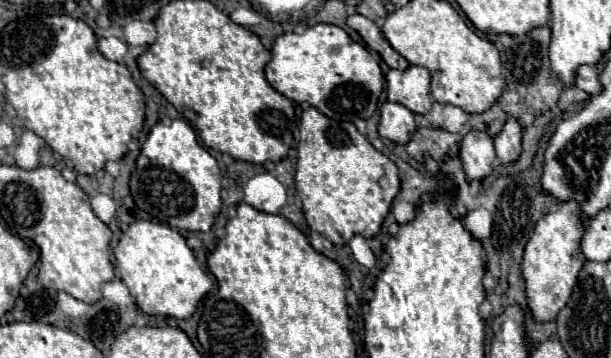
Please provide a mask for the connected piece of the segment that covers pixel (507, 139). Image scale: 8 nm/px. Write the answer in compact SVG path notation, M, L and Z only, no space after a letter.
M509 118L501 130L499 136L495 136L493 140L495 144L495 152L497 152L497 158L501 164L513 164L519 160L521 156L521 128L519 124Z

